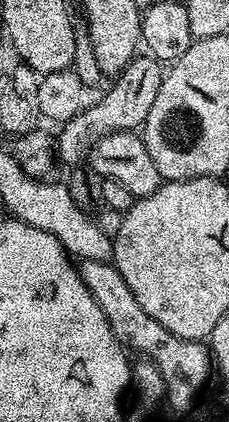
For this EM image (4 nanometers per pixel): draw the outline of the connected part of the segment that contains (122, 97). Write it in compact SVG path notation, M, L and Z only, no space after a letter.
M138 54L111 81L112 89L97 104L89 103L59 130L58 156L68 164L87 161L92 145L112 132L130 132L143 125L146 114L150 114L150 106L154 106L154 98L158 98L158 86L162 86L166 68L155 56Z

